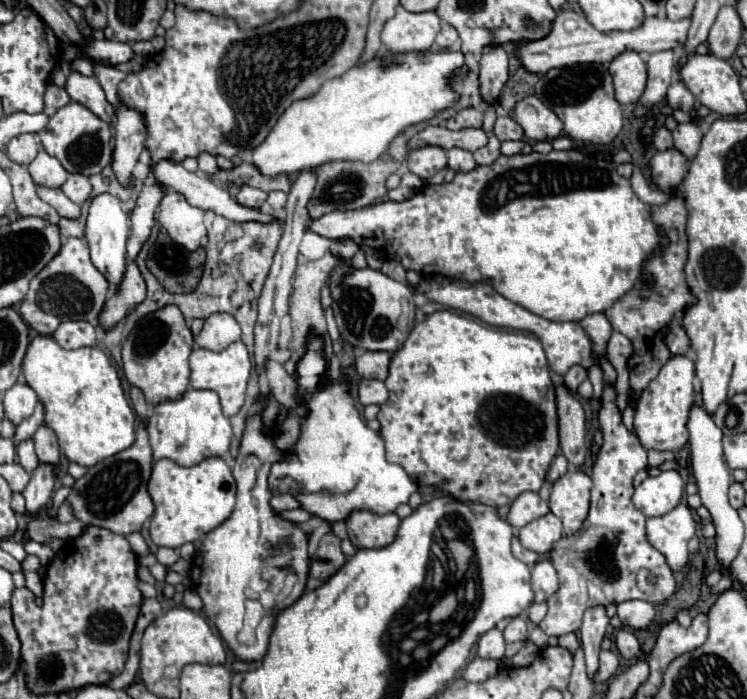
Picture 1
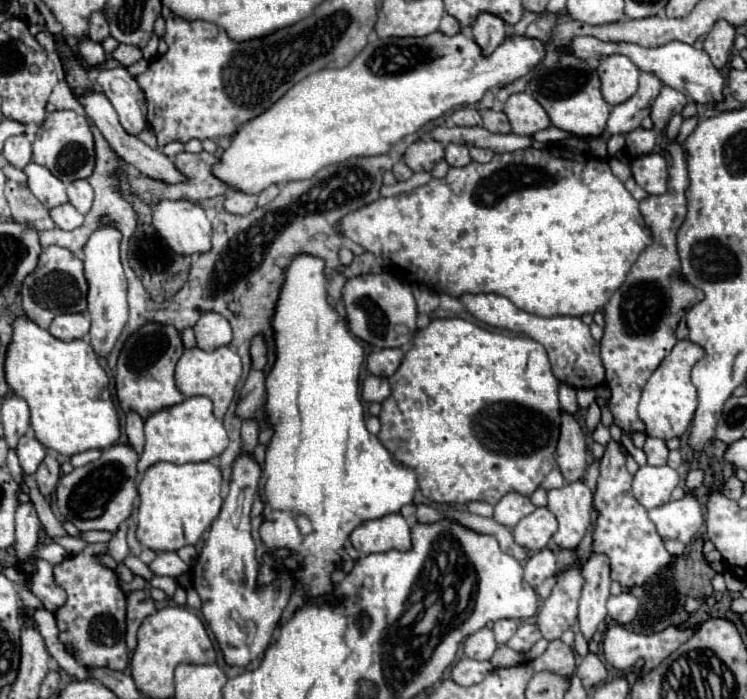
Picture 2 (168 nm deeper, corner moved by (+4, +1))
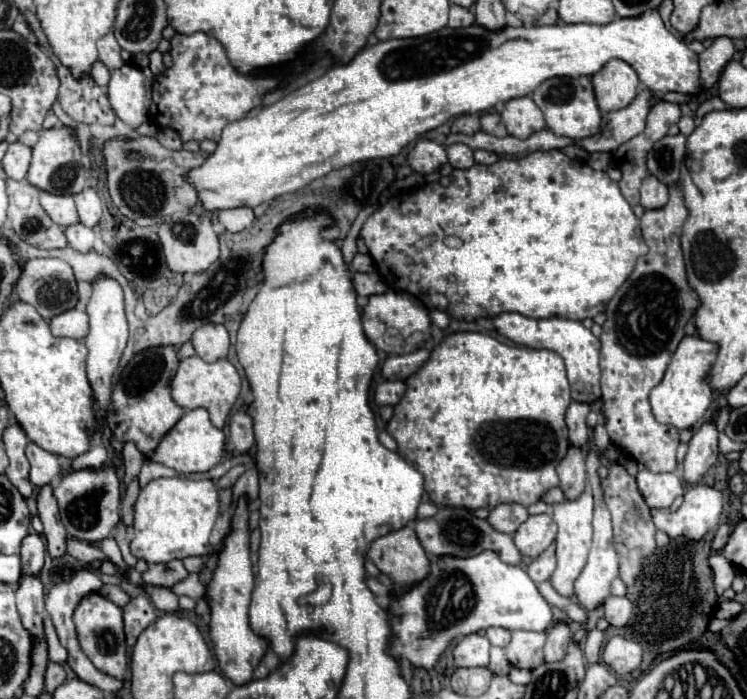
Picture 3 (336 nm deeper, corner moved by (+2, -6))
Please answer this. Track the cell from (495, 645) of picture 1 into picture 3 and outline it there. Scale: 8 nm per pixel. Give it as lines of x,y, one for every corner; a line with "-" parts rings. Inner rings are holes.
469,634
459,640
459,644
453,650
455,664
473,668
473,666
487,666
489,664
489,640
483,634

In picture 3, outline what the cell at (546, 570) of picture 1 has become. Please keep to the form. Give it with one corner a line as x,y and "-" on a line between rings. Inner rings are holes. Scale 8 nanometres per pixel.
551,544
541,556
537,556
529,564
527,574
529,574
529,578
535,584
541,584
541,582
547,582
551,578
551,574
555,572
555,566
557,566
557,560
555,560
555,544

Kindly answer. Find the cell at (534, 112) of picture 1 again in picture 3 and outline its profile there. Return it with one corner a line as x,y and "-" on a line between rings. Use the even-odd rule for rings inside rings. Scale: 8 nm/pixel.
529,96
509,100
505,104
505,110
501,112
501,118
503,118
503,124
507,126
507,132
521,140
545,128
545,118

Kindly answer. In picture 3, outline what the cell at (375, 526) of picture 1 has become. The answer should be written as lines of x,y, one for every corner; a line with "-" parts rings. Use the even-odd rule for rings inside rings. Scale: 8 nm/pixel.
411,524
399,528
399,530
393,530
377,540
371,542
369,550
367,550
367,558
383,572
387,574
393,584
397,588
407,588
411,582
419,582
427,576
427,570
429,570
429,558
427,558
427,552
423,550
423,546
419,544
417,536
415,536
415,530
411,528

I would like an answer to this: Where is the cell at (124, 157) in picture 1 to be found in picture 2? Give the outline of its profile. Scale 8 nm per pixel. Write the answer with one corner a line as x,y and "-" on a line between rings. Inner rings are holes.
125,67
103,69
97,73
97,83
115,107
125,131
139,135
147,125
147,105
135,75

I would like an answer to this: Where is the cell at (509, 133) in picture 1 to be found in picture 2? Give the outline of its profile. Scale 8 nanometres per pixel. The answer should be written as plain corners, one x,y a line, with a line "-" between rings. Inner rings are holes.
483,111
481,117
483,117
483,127
489,129
489,131
493,131
493,133
509,133
511,131
511,125
509,125
505,113

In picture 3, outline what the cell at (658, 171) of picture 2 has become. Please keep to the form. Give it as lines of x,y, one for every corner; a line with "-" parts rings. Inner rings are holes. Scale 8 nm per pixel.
649,174
641,182
641,206
645,210
653,210
653,208
665,206
667,200
669,200
669,188
659,178

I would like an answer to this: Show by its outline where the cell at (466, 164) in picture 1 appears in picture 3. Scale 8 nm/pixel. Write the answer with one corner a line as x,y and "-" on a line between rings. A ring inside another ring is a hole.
463,144
447,146
447,156
449,156
449,164
453,168
471,168
475,164
473,150
469,146
463,146

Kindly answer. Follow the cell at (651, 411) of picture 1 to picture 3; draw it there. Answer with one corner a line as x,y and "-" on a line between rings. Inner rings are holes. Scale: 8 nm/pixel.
685,336
681,340
679,348
673,354
673,360
667,366
663,380
649,394
651,410
659,424
669,424
677,430
685,430
703,418
705,410
711,406
713,400
713,390
705,384
705,376
715,358
717,358
715,344
701,340
699,336

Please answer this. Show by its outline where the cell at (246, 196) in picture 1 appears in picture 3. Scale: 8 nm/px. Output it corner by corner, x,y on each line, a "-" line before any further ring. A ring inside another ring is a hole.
249,206
241,208
231,208
231,210
221,210
219,212
219,222
229,230
229,232
239,232
251,226
255,220
255,214

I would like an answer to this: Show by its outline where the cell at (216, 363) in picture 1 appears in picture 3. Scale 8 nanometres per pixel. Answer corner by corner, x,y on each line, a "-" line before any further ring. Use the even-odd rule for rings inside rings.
191,356
179,362
179,370
171,382
173,388
173,400
183,406
185,410
193,410
193,408
207,408
211,414
211,422
217,428
225,426
225,420
241,392
241,378
235,370
235,366
227,360
221,358
217,362
205,362
199,356

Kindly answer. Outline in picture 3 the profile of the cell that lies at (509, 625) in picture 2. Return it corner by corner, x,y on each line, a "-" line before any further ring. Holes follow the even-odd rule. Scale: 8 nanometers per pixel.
489,628
489,630
487,630
487,638
489,638
489,642
491,642
493,646
505,648
505,646
509,644
509,640
511,640
511,632
505,630
505,628

